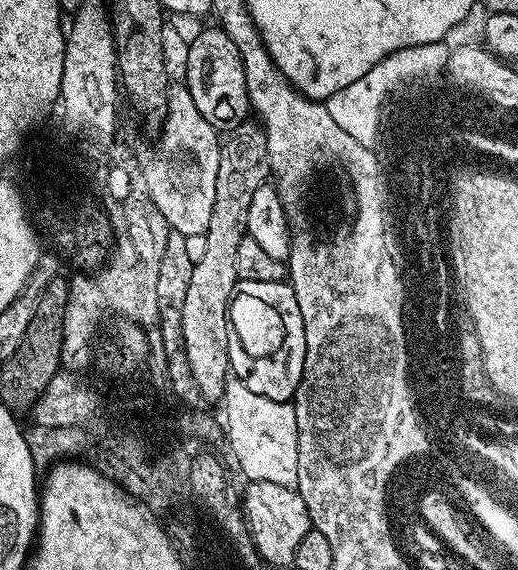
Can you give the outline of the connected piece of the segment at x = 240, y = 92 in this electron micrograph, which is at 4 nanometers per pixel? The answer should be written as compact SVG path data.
M208 26L190 45L187 78L185 85L193 97L193 105L197 105L197 113L209 121L216 131L226 133L237 125L248 122L251 102L245 89L245 69L241 65L241 53L237 53L237 45L233 45L230 37L218 26Z

